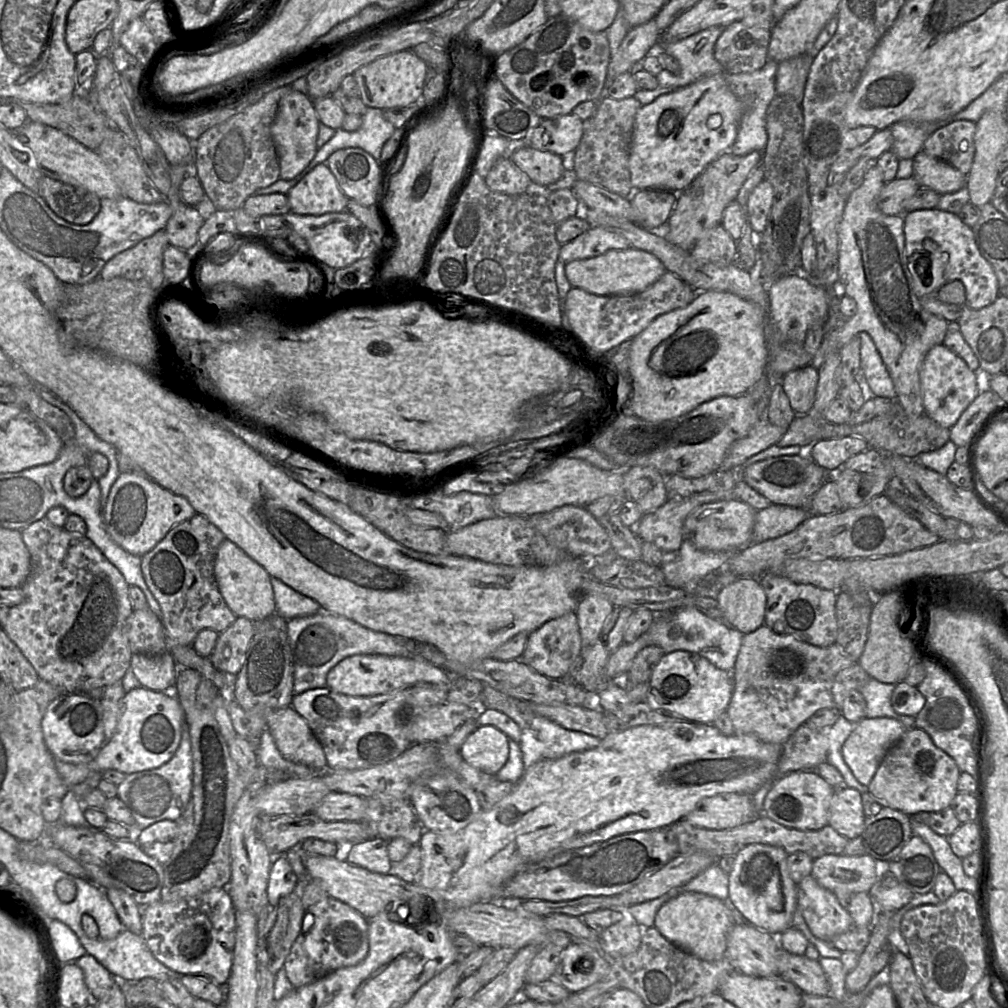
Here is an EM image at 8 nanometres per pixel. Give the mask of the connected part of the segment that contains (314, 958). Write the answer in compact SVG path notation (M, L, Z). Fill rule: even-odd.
M329 895L311 906L283 965L292 986L303 987L339 968L354 966L363 961L369 949L368 926L368 920L354 908Z

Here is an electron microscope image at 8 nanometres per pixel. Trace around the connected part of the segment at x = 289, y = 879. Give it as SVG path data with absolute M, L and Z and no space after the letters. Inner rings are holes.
M286 855L275 856L267 887L268 905L277 906L282 898L292 893L297 885L297 880Z

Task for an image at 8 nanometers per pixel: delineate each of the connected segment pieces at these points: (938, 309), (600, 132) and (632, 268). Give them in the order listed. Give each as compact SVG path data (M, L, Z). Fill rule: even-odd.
M933 209L915 210L903 214L905 235L905 256L907 259L923 250L923 240L935 243L929 255L933 260L932 283L919 291L922 307L929 313L947 322L958 321L967 309L978 310L992 304L999 296L998 280L992 265L981 255L972 229L957 214ZM953 281L963 283L966 299L963 304L944 304L936 299L939 290Z
M604 97L596 103L596 113L584 122L584 134L575 151L574 171L579 180L603 187L623 198L630 198L635 188L631 184L629 159L635 117L642 104L634 97L622 100Z
M634 247L609 250L597 257L574 260L565 265L565 274L572 287L600 296L630 295L644 291L665 272L664 264L655 255Z

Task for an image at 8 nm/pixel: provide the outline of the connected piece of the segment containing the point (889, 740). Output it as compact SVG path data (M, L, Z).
M867 718L855 724L842 747L842 755L856 779L865 787L871 783L884 755L906 732L907 728L893 718Z

